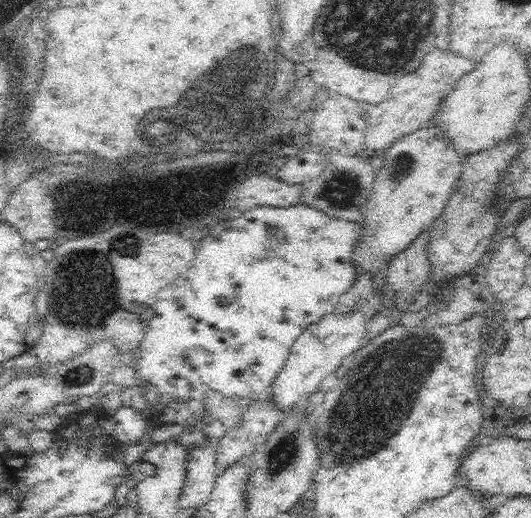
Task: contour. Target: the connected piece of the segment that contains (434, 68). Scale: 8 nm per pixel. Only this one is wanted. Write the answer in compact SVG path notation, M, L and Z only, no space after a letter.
M442 48L430 50L414 72L404 74L404 78L398 78L392 84L392 90L384 102L368 104L365 134L367 146L375 150L387 150L405 134L416 132L423 125L433 121L444 98L456 88L458 80L474 68L476 64L470 58L458 56L454 50L442 50Z

